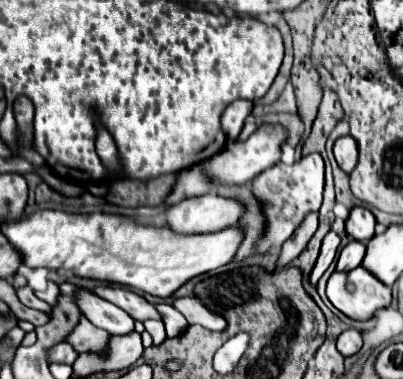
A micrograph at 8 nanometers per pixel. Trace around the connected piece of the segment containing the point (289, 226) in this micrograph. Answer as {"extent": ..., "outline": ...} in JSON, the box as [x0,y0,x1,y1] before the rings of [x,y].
{"extent":[252,154,324,254],"outline":[[[308,154],[292,166],[278,162],[252,180],[252,190],[264,202],[264,212],[268,218],[268,230],[262,248],[258,248],[262,254],[266,254],[272,246],[280,248],[310,212],[318,212],[324,190],[324,160],[320,154]]]}

